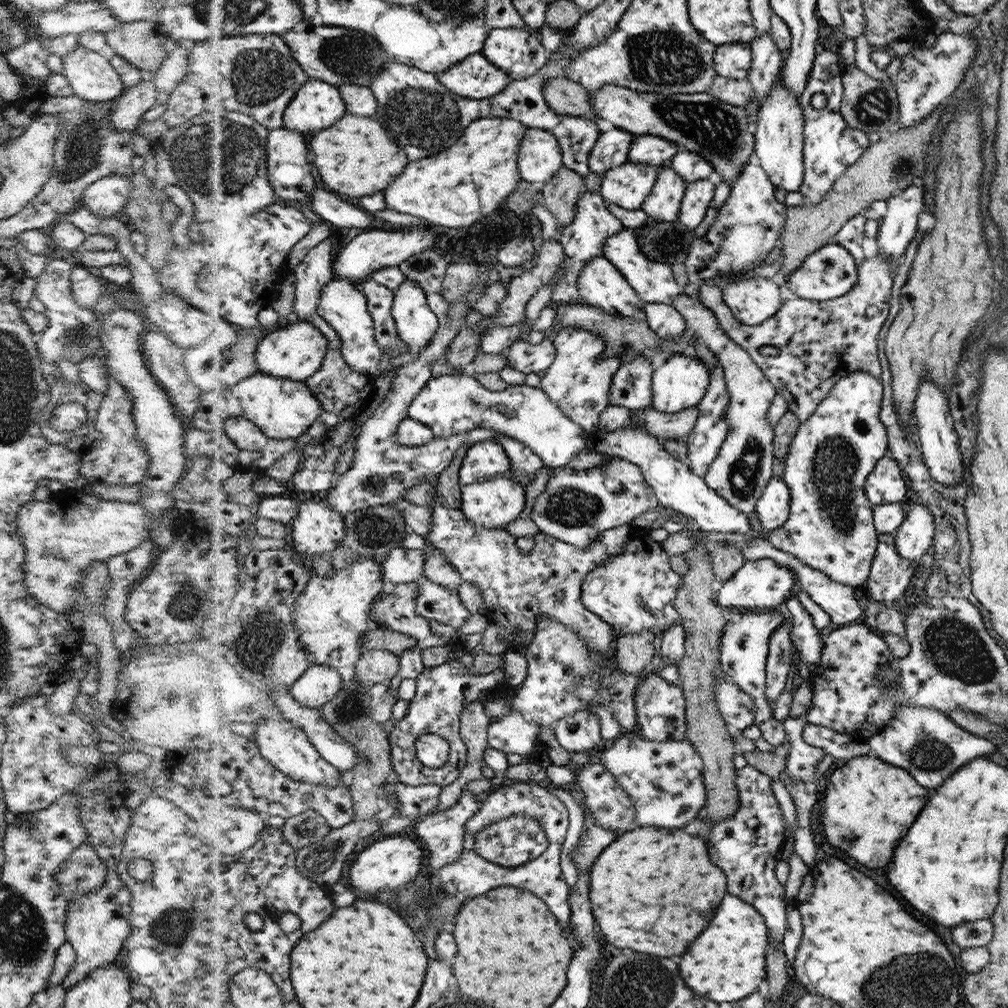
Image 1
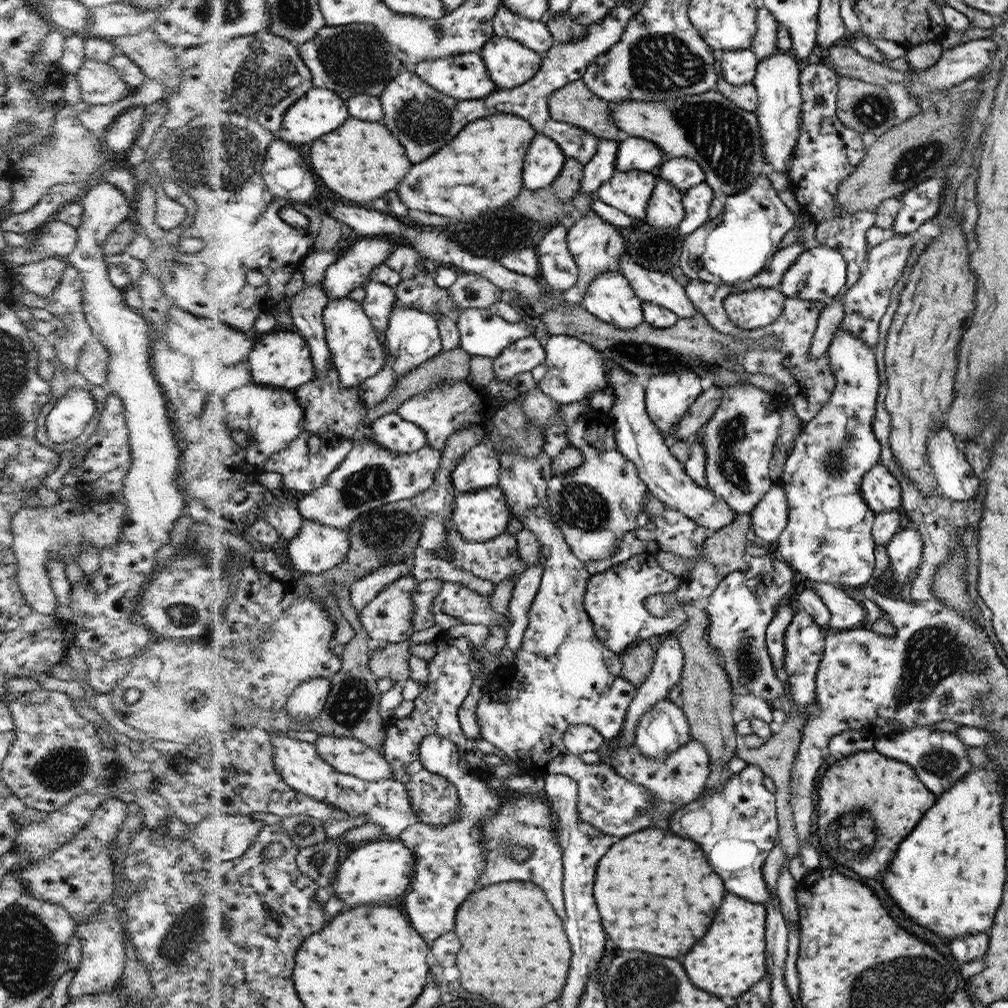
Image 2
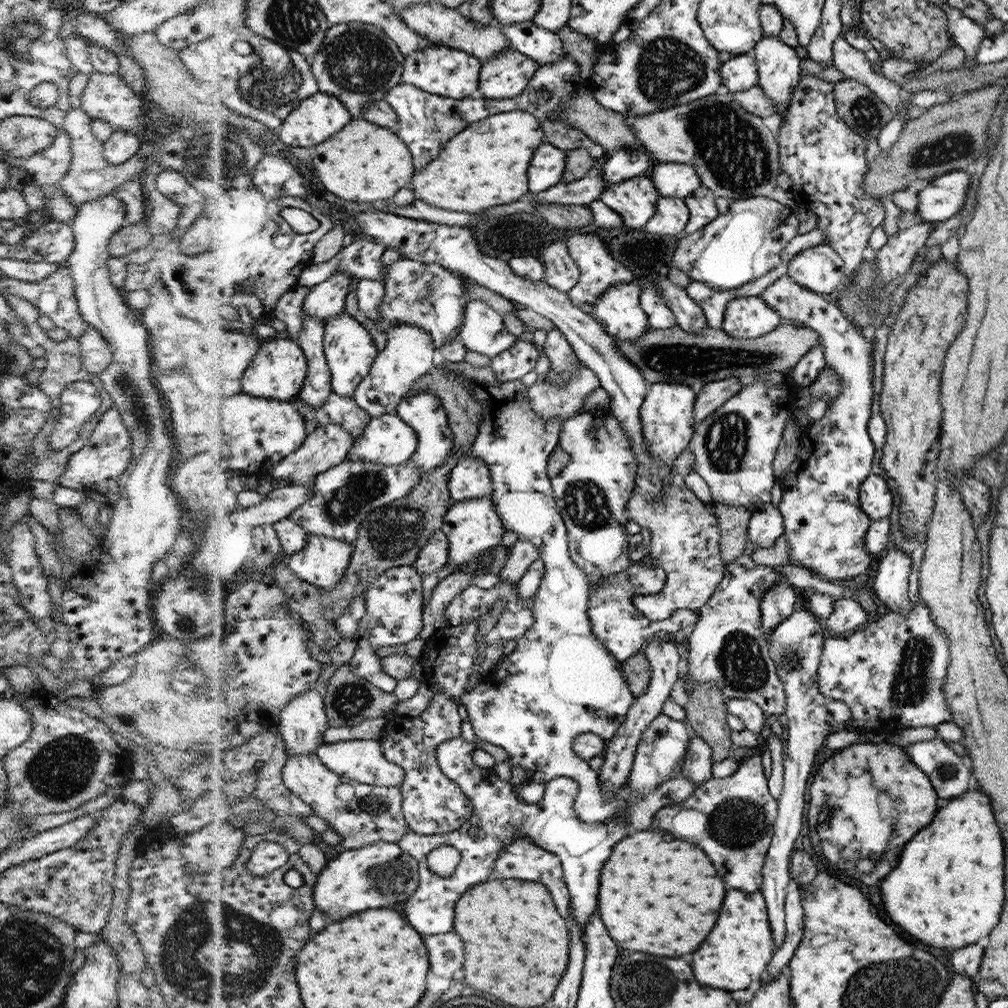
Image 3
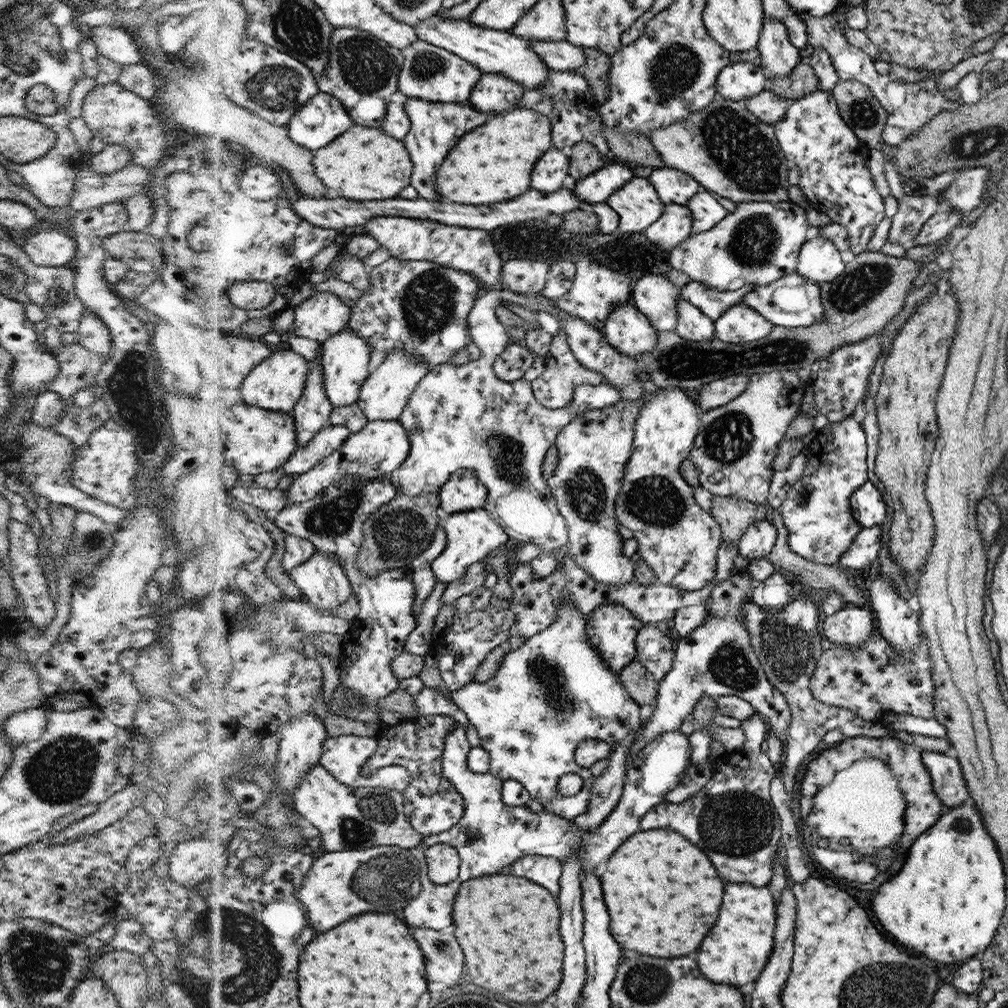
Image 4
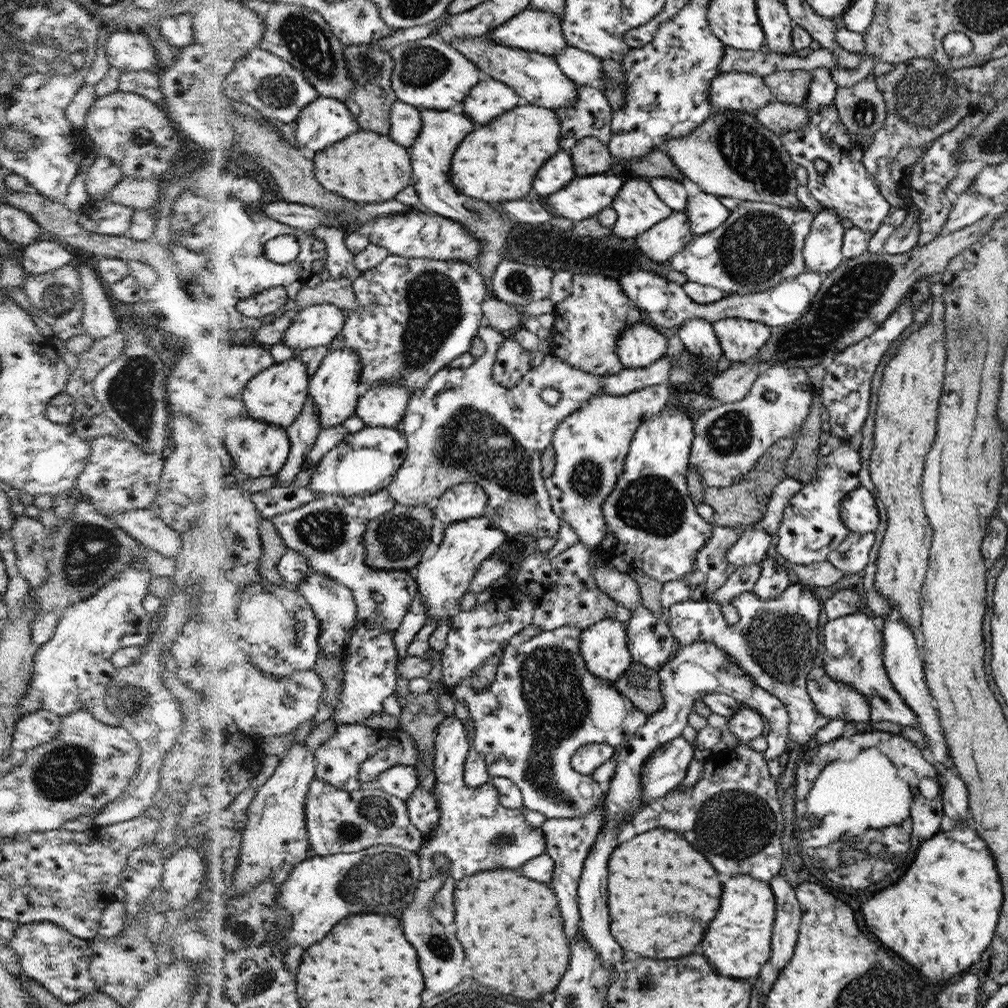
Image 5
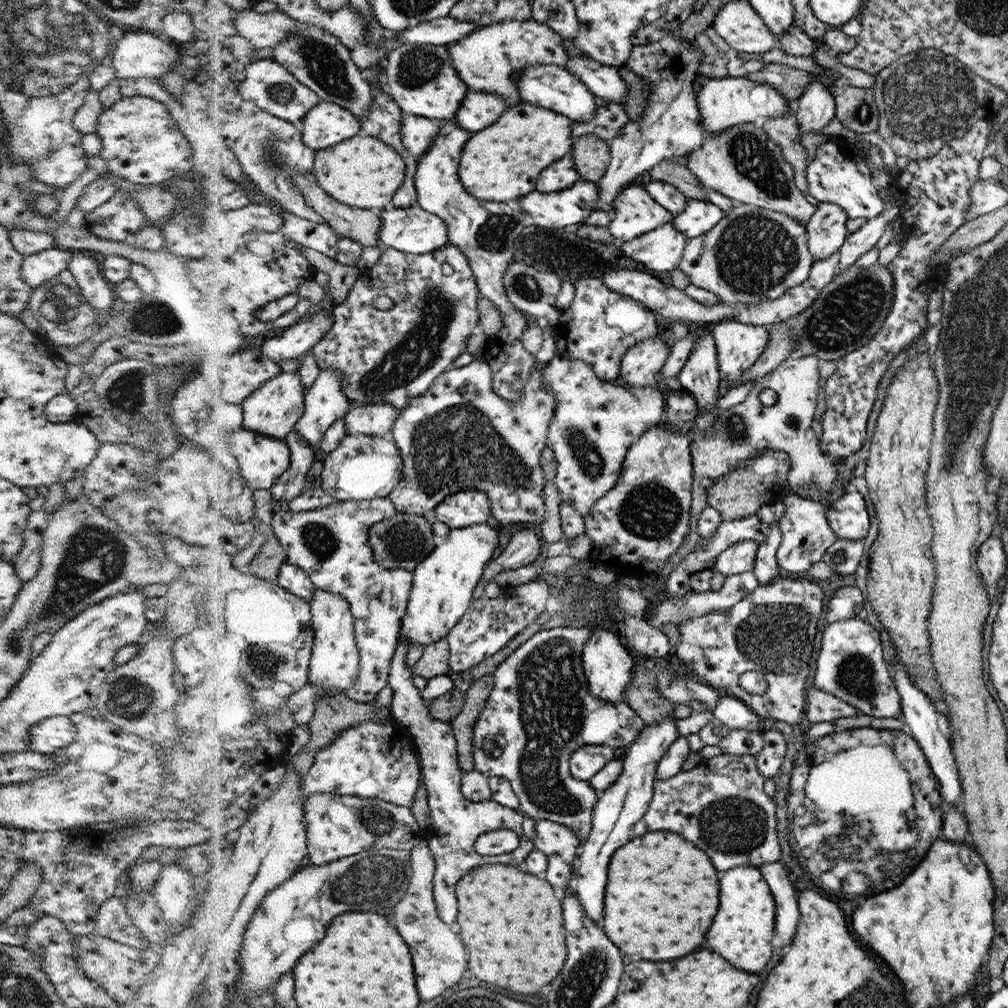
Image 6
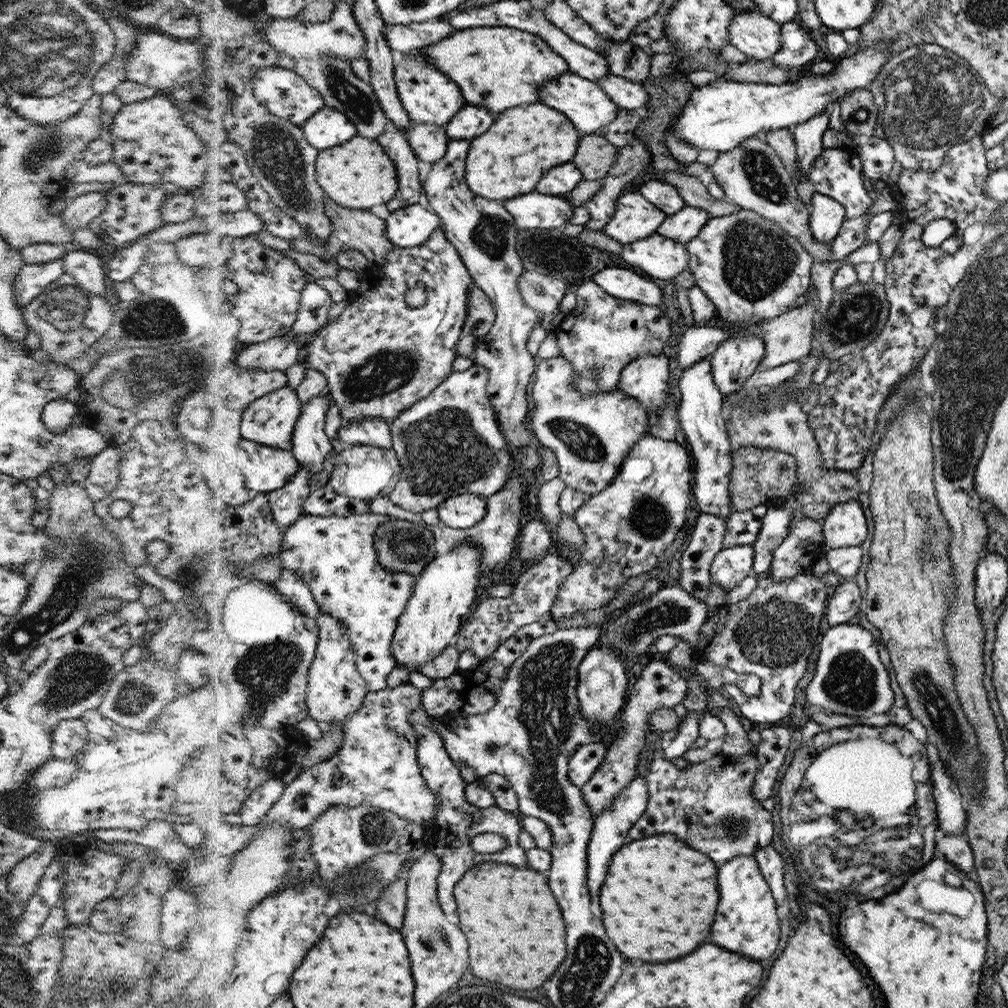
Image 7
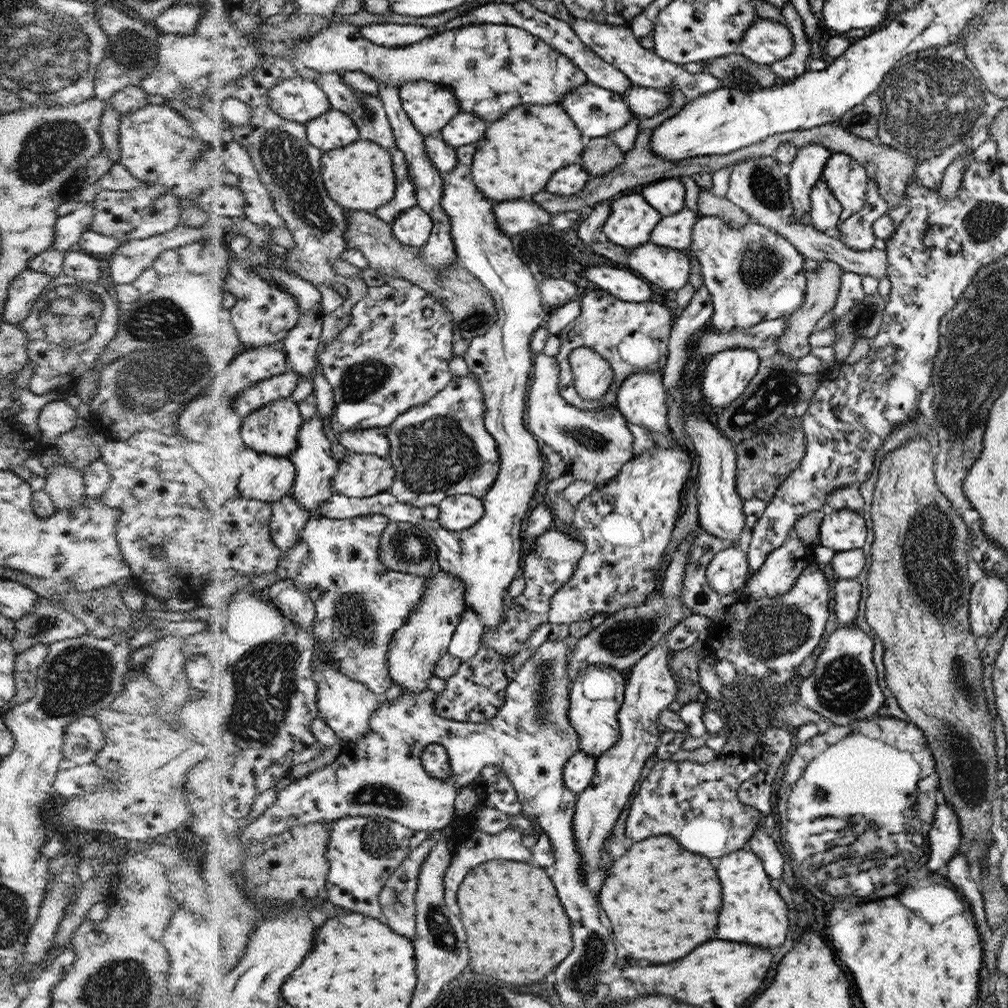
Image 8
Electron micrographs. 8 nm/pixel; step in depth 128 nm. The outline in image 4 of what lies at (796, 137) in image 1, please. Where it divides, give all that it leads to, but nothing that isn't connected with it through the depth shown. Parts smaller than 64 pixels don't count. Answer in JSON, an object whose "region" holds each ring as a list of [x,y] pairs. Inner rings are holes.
{"region":[[[764,18],[757,49],[762,69],[771,78],[788,76],[788,73],[801,62],[799,48],[792,44],[788,28],[780,20]]]}

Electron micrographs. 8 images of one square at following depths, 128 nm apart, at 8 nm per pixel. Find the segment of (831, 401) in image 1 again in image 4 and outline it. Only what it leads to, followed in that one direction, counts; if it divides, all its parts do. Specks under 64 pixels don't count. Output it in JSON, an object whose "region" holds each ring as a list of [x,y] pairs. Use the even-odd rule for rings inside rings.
{"region":[[[794,272],[783,276],[775,282],[766,286],[755,287],[749,293],[746,293],[738,302],[754,308],[766,320],[770,320],[774,326],[781,326],[794,329],[796,327],[805,327],[814,323],[821,323],[825,308],[822,303],[822,290],[818,283],[808,280]],[[853,414],[840,423],[818,427],[806,441],[809,462],[803,475],[791,487],[779,512],[787,530],[788,548],[806,560],[838,565],[863,526],[851,511],[851,497],[870,480],[867,468],[867,437]]]}

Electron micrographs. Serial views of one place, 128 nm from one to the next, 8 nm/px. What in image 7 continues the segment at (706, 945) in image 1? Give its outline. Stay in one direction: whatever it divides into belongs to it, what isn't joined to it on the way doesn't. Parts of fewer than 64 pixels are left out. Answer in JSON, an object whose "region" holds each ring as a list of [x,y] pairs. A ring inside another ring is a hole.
{"region":[[[738,856],[720,866],[720,916],[716,916],[716,928],[712,928],[712,942],[759,963],[768,960],[780,940],[780,920],[774,898],[753,856]]]}

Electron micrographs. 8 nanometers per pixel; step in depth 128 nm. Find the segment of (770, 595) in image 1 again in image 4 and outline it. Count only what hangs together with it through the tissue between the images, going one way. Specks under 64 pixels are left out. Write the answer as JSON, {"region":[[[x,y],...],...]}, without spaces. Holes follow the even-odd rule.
{"region":[[[733,567],[730,578],[715,586],[711,592],[708,601],[711,612],[703,626],[685,638],[677,638],[672,668],[657,685],[658,694],[654,703],[656,709],[635,736],[630,747],[628,764],[632,755],[639,754],[659,734],[678,730],[685,718],[691,718],[695,704],[705,696],[732,695],[747,700],[755,708],[755,712],[770,724],[769,733],[780,738],[789,730],[791,709],[787,699],[780,689],[768,680],[743,622],[743,606],[752,601],[746,599],[750,584],[751,578],[745,568]]]}

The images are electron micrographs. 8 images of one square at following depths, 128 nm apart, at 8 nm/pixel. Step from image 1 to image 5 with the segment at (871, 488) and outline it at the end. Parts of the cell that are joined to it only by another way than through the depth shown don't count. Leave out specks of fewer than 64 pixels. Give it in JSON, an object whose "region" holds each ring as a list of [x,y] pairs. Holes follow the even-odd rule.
{"region":[[[864,486],[852,490],[840,507],[839,515],[844,526],[854,534],[875,532],[880,524],[880,516],[873,493]]]}

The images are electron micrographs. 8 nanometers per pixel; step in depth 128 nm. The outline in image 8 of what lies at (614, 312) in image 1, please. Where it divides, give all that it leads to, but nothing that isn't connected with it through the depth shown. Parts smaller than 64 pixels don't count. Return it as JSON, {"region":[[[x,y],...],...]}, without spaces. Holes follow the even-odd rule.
{"region":[[[664,369],[652,373],[631,375],[618,391],[616,404],[620,412],[628,418],[629,424],[658,433],[670,434],[666,426],[666,389],[664,389]]]}

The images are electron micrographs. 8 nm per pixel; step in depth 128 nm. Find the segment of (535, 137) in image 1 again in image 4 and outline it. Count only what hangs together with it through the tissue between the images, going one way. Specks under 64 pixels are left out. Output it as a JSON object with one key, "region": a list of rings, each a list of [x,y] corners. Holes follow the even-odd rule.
{"region":[[[552,146],[536,164],[532,188],[538,192],[556,192],[569,182],[571,158],[568,153]]]}

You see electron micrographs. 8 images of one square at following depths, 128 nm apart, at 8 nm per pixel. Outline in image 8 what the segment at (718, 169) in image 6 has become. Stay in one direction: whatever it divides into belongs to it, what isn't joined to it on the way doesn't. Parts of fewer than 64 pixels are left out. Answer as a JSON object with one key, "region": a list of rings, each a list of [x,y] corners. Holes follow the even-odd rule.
{"region":[[[766,155],[752,157],[746,161],[737,162],[730,168],[729,189],[725,197],[747,212],[752,221],[787,237],[804,257],[816,261],[831,260],[839,264],[847,274],[862,277],[867,274],[877,279],[887,276],[889,262],[885,250],[876,248],[865,251],[854,250],[838,237],[822,233],[812,226],[800,223],[800,220],[795,218],[794,202],[790,197],[790,180],[786,174],[782,174],[780,164],[774,157]]]}

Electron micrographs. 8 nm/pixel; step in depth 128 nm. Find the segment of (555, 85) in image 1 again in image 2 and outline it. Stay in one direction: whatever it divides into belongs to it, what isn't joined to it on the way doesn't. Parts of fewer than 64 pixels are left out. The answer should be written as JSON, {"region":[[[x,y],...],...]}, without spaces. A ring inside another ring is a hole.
{"region":[[[583,79],[574,80],[554,91],[549,99],[551,117],[560,122],[577,126],[584,131],[591,132],[597,138],[604,140],[622,140],[620,132],[611,115],[610,103],[598,98],[587,86]]]}

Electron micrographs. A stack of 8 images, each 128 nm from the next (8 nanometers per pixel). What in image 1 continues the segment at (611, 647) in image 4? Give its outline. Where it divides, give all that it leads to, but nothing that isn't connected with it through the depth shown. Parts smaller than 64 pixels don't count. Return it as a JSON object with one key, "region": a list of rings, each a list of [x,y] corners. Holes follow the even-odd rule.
{"region":[[[637,522],[633,528],[624,550],[586,575],[582,584],[584,608],[602,617],[618,637],[649,628],[672,627],[681,618],[674,600],[683,584],[683,577],[670,570],[668,554],[662,550],[660,542],[649,536],[648,527]]]}

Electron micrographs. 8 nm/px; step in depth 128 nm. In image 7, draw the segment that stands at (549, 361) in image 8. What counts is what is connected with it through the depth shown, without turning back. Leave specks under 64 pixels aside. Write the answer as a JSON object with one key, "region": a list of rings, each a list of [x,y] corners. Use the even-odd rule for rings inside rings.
{"region":[[[562,356],[540,359],[540,365],[536,368],[536,379],[532,386],[532,420],[530,425],[536,433],[540,446],[548,447],[555,455],[559,464],[559,476],[567,487],[575,488],[582,492],[586,498],[590,498],[602,492],[620,474],[622,462],[628,453],[650,428],[655,417],[647,412],[636,399],[628,397],[619,389],[598,395],[580,395],[574,387],[576,370],[572,364]]]}

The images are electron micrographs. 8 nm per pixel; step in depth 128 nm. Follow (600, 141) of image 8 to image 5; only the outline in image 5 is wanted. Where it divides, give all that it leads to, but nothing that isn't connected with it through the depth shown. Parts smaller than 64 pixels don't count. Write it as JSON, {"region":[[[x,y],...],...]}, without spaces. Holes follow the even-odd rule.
{"region":[[[596,137],[580,139],[568,152],[580,177],[606,173],[612,166],[609,148]]]}

